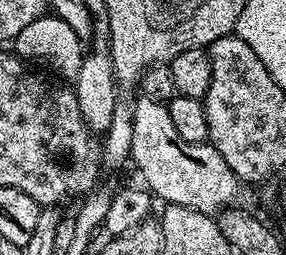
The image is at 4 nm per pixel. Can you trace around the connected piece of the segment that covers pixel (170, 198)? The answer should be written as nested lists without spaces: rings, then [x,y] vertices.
[[[137,95],[135,99],[136,104],[131,105],[134,138],[132,139],[130,160],[131,163],[136,163],[141,178],[145,180],[143,183],[146,185],[147,191],[157,201],[164,200],[165,205],[190,206],[194,210],[211,217],[223,212],[225,208],[233,207],[239,201],[236,199],[240,196],[242,181],[236,177],[234,170],[230,170],[230,166],[226,166],[226,158],[222,158],[222,154],[218,154],[218,150],[212,144],[185,142],[179,136],[174,122],[170,118],[167,104],[159,104],[141,95]]]

